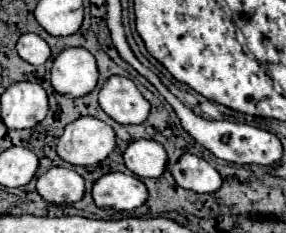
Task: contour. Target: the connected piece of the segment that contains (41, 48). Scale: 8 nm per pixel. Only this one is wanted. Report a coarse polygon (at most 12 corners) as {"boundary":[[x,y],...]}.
{"boundary":[[22,34],[16,52],[28,64],[50,58],[48,44],[36,34]]}

